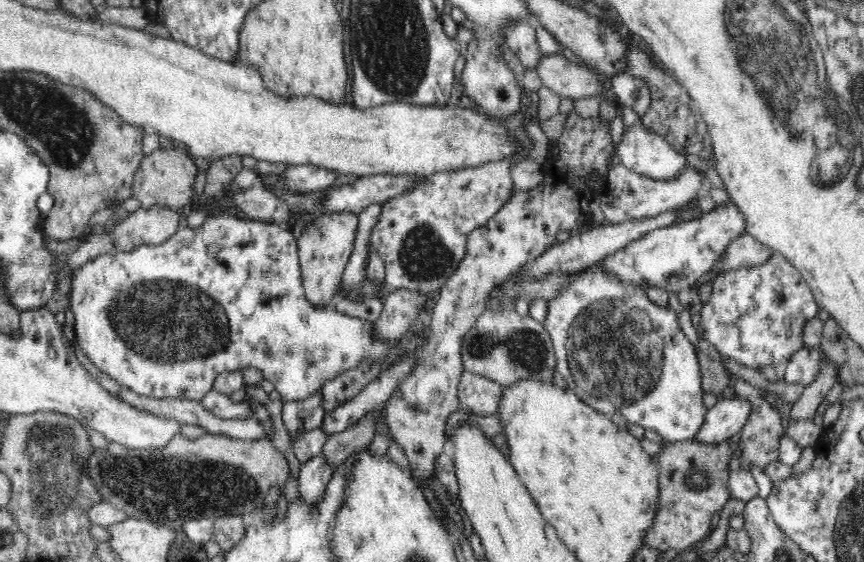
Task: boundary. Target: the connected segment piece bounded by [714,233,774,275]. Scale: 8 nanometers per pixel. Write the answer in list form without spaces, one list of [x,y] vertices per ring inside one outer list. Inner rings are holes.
[[[745,233],[735,238],[730,246],[726,247],[724,254],[714,264],[717,275],[724,274],[728,270],[736,270],[743,267],[756,267],[765,264],[774,254],[774,251],[763,245],[754,236]]]

